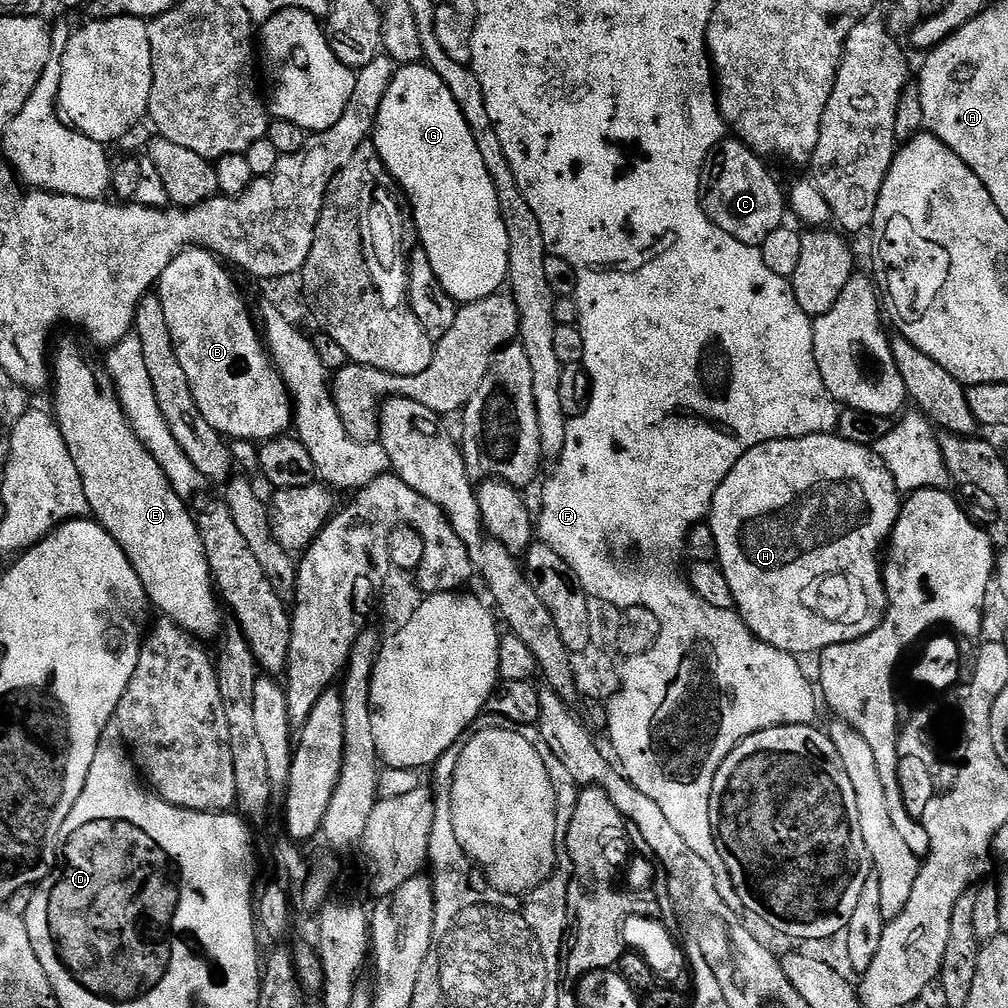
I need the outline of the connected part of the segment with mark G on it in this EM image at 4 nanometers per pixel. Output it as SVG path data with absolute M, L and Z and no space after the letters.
M427 63L405 64L397 67L396 72L392 75L390 86L382 98L382 106L378 106L378 118L375 128L372 129L370 140L371 143L376 145L386 170L396 179L401 192L408 197L412 219L416 222L419 247L426 250L426 258L430 258L430 266L434 266L434 274L438 274L438 282L442 282L442 290L446 290L446 294L454 297L457 305L460 306L473 304L487 296L497 295L503 289L500 287L505 287L508 279L508 235L506 234L506 222L502 218L496 187L490 178L490 170L486 170L486 162L482 162L482 154L478 151L478 142L474 142L474 134L470 130L462 110L458 106L458 102L454 102L454 94L450 94L446 82L442 82L442 78L438 78L438 74L432 68L429 68Z

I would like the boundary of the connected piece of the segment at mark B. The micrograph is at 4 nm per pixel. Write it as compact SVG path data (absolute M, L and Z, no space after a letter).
M185 248L160 275L158 295L162 311L166 314L166 322L170 322L170 338L174 342L178 362L186 373L186 382L190 382L190 394L194 394L194 402L198 402L198 410L202 410L202 418L206 418L206 422L210 422L210 426L225 438L253 442L274 440L293 427L292 397L280 379L261 333L260 336L256 333L248 304L236 289L231 274L212 253L202 248Z

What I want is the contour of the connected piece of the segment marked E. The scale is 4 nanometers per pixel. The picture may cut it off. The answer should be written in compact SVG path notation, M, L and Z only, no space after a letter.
M64 340L57 348L55 345L50 368L54 373L54 388L56 384L56 424L62 430L70 458L74 458L74 466L78 466L78 478L82 478L82 490L86 490L90 513L96 523L108 531L118 546L122 546L126 558L130 558L130 566L134 566L146 590L151 607L155 611L157 608L161 617L173 620L182 631L201 641L211 636L219 637L222 632L222 604L212 582L197 517L188 513L189 505L172 489L150 450L146 450L142 441L132 433L130 422L116 396L116 387L112 385L112 377L88 357L87 350L76 340Z

